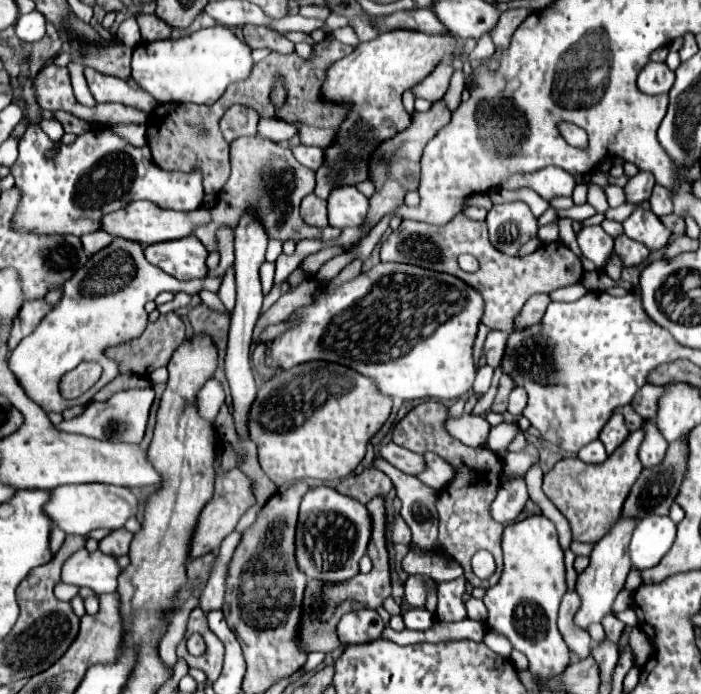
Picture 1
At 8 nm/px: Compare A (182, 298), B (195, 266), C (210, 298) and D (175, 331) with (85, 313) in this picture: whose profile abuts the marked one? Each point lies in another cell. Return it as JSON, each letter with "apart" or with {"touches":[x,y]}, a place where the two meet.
{"A":{"touches":[184,291]},"B":{"touches":[166,271]},"C":{"touches":[206,289]},"D":{"touches":[121,344]}}

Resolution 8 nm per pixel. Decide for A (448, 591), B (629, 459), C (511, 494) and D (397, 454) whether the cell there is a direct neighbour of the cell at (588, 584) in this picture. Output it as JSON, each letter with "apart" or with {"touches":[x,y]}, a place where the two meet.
{"A":"apart","B":{"touches":[606,530]},"C":"apart","D":"apart"}

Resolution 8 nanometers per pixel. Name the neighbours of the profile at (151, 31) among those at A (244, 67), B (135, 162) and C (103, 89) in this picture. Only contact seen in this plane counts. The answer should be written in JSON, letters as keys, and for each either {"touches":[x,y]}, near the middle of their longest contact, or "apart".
{"A":{"touches":[155,40]},"B":"apart","C":"apart"}

